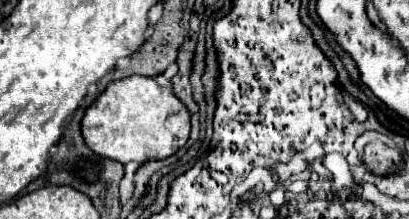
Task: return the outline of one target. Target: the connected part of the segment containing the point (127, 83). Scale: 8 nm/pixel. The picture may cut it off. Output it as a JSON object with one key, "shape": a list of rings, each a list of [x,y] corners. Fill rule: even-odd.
{"shape":[[[141,75],[111,81],[97,101],[87,107],[81,119],[81,135],[85,145],[93,153],[119,163],[165,159],[187,143],[189,129],[189,111],[173,95],[173,91],[169,87],[157,85],[153,77]]]}

